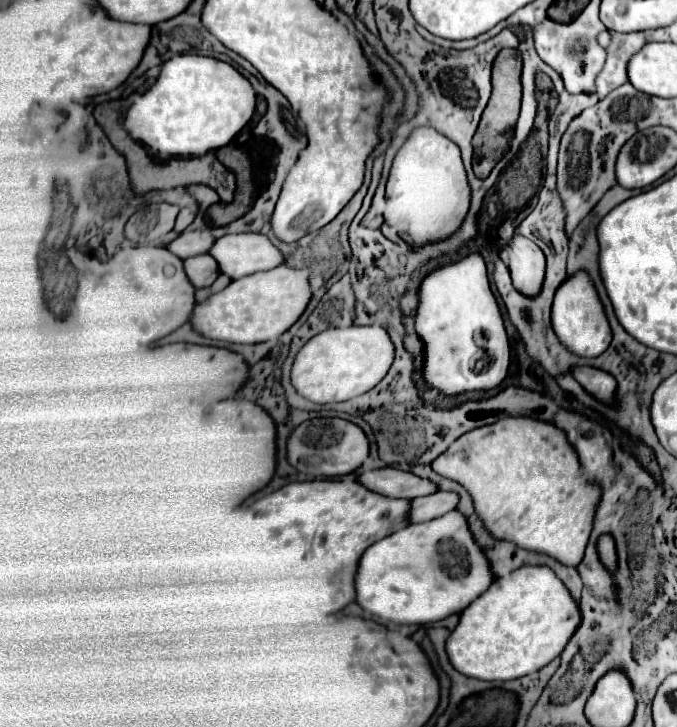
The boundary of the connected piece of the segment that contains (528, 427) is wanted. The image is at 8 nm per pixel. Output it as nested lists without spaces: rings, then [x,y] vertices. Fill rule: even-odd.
[[[509,416],[495,424],[473,428],[457,438],[431,466],[437,474],[457,480],[469,490],[477,514],[495,538],[511,540],[525,550],[551,554],[569,566],[577,566],[583,560],[601,488],[595,482],[587,482],[575,446],[569,442],[565,430],[553,422],[541,422],[531,416]]]

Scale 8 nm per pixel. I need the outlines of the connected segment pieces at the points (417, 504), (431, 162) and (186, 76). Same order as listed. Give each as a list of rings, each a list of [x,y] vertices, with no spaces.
[[[435,492],[431,496],[415,498],[411,504],[411,522],[425,522],[439,518],[451,510],[455,510],[459,504],[459,494],[455,492]]]
[[[433,128],[413,130],[393,160],[385,197],[384,221],[390,225],[405,224],[407,230],[399,232],[399,236],[409,246],[421,248],[453,236],[461,228],[471,206],[471,186],[455,142],[447,140]]]
[[[199,54],[173,56],[163,64],[157,82],[125,114],[129,138],[145,144],[161,160],[171,156],[203,156],[223,148],[253,118],[257,92],[231,64]]]

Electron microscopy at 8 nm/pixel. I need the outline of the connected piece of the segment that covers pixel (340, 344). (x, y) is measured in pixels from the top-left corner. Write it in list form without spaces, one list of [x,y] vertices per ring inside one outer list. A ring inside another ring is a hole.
[[[349,326],[325,330],[311,338],[297,354],[291,368],[295,390],[311,402],[345,402],[375,388],[389,372],[395,358],[395,346],[381,326]]]

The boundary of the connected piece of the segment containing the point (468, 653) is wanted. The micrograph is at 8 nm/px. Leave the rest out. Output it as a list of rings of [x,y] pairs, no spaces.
[[[521,566],[505,578],[497,578],[485,594],[461,612],[461,620],[447,640],[447,654],[465,676],[515,680],[561,656],[579,626],[581,608],[557,574],[549,566]]]

